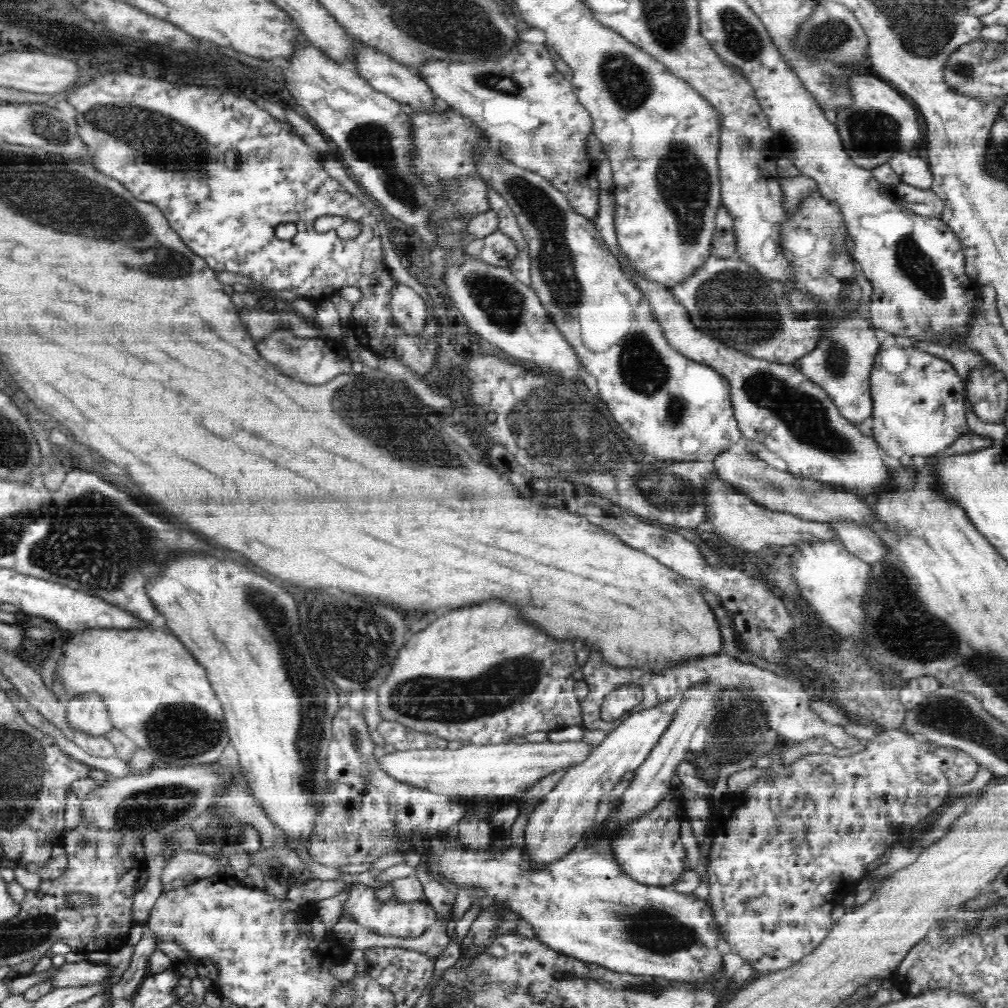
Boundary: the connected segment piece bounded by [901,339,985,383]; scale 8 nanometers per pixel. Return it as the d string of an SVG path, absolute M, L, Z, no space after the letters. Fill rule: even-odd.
M910 339L901 342L903 346L914 347L922 352L928 352L932 356L943 358L953 364L953 367L958 372L958 376L964 383L967 381L967 376L970 370L976 370L976 368L982 368L982 364L985 360L982 360L982 355L978 351L972 351L966 348L960 348L958 346L944 347L942 345L914 342Z

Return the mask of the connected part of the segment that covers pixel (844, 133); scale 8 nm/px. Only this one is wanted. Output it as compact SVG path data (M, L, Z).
M874 74L854 75L849 80L853 95L852 107L839 108L832 119L841 136L841 143L848 156L859 167L872 170L889 162L898 151L913 152L924 132L920 132L916 107L892 85Z

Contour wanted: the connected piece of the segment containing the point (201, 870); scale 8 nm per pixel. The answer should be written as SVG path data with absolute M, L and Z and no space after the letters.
M176 849L176 854L167 859L160 880L163 885L172 884L184 873L194 873L200 879L218 877L218 863L211 855Z

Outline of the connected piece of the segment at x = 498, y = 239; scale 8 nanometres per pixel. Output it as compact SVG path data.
M499 228L494 230L491 234L483 238L476 238L475 240L464 241L464 251L468 255L473 256L478 260L482 260L490 266L500 266L501 268L509 267L512 260L519 255L517 244L507 234L504 234Z

